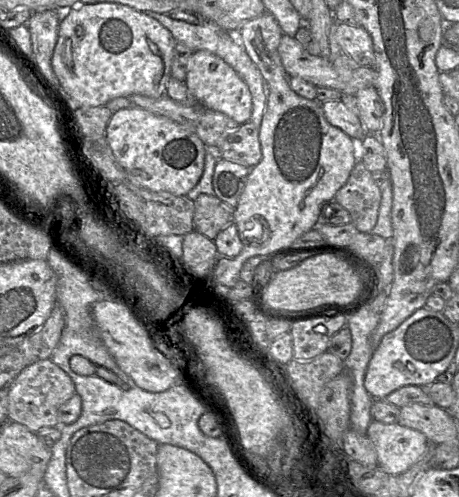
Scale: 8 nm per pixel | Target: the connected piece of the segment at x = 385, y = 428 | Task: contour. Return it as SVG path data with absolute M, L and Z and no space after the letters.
M371 420L366 435L372 441L377 465L388 475L408 470L423 456L430 441L414 429L398 423Z

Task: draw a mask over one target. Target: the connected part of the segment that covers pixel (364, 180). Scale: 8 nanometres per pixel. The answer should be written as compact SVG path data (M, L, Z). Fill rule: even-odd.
M361 161L356 162L334 200L349 212L350 223L359 232L371 233L377 222L381 190Z

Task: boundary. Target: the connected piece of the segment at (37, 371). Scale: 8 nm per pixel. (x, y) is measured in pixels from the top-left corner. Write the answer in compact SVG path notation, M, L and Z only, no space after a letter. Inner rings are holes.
M50 358L38 360L25 367L7 386L8 420L26 426L36 432L41 427L54 427L59 424L58 409L75 393L72 379Z

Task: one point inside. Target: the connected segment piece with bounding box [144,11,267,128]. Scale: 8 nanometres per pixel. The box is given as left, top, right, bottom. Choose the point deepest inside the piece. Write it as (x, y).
(206, 35)

